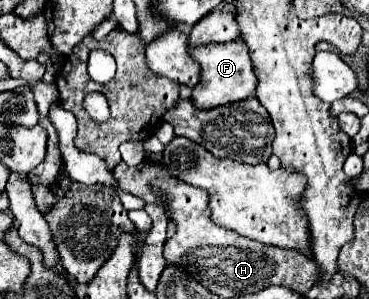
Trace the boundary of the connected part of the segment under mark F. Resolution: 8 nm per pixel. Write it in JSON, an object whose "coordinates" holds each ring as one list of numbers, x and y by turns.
{"coordinates":[[242,40,224,42,224,44,190,46,190,54,202,66,202,80,198,86,192,88,192,100,198,108,214,108,214,106,240,102,240,100,254,96,258,80,256,80,256,72,252,68,248,46]]}

